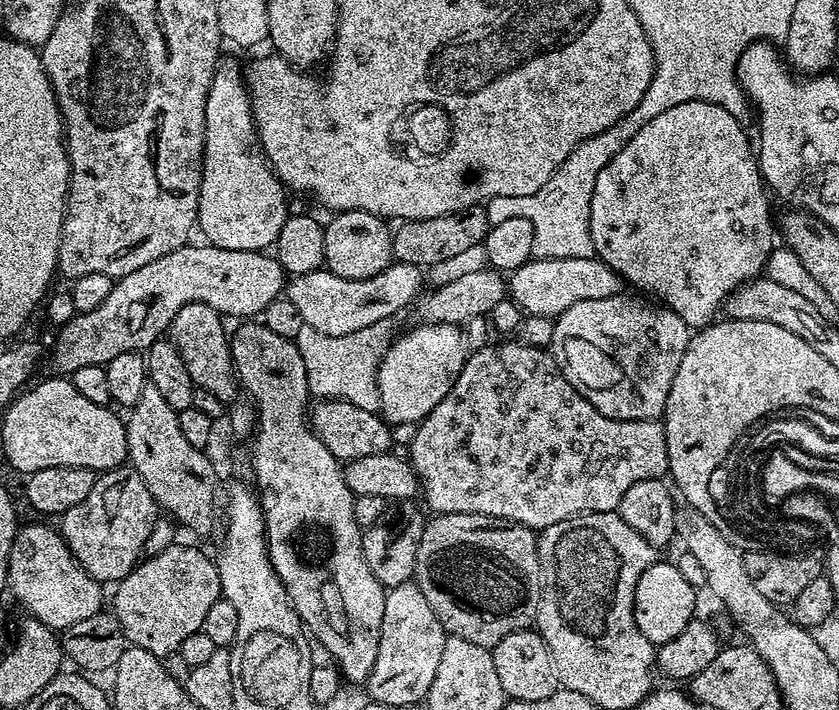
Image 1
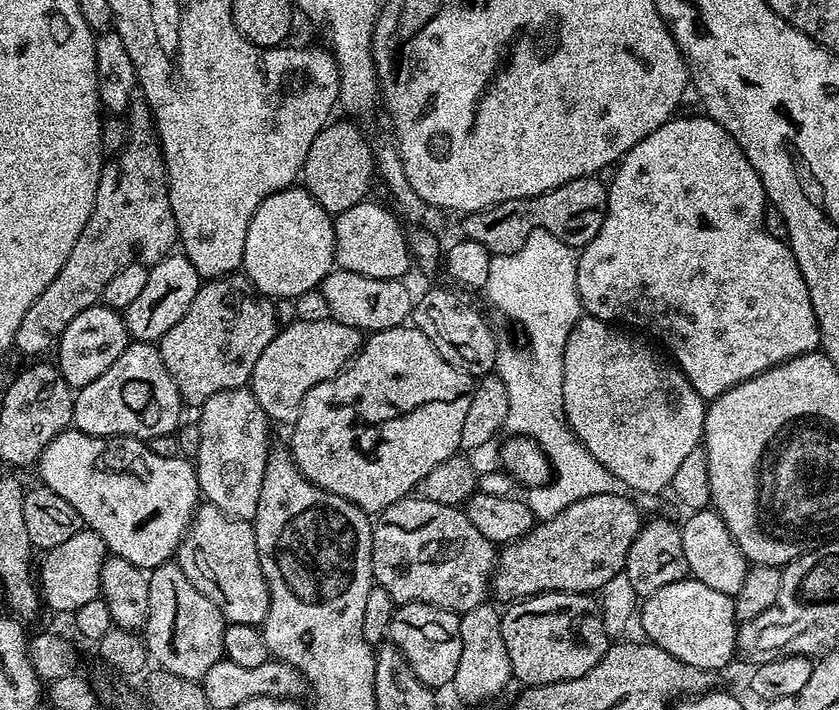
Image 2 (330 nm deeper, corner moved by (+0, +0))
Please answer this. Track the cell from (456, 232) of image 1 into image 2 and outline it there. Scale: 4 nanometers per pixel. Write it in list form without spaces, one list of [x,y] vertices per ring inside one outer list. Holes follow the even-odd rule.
[[[583,176],[582,178],[574,178],[546,194],[538,194],[530,198],[518,198],[510,202],[496,204],[486,210],[467,213],[461,219],[464,221],[460,224],[459,235],[470,242],[478,242],[478,246],[486,246],[486,250],[492,256],[508,256],[520,247],[521,237],[515,236],[515,232],[519,228],[525,227],[524,229],[527,229],[531,226],[532,228],[546,230],[550,234],[554,234],[554,238],[558,238],[558,242],[566,242],[566,246],[579,250],[586,247],[590,242],[594,242],[594,234],[598,234],[598,230],[602,230],[602,222],[606,218],[607,209],[608,184],[605,181],[600,181],[600,178],[596,176]]]

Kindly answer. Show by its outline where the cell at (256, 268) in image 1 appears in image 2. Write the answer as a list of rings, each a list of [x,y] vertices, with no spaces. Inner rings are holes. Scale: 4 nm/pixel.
[[[337,267],[329,272],[319,289],[322,294],[326,294],[326,303],[332,311],[331,319],[342,326],[357,328],[362,334],[371,334],[401,327],[411,317],[414,292],[406,285],[404,280],[366,278],[362,274]]]

